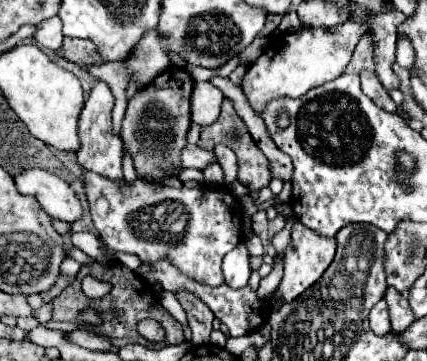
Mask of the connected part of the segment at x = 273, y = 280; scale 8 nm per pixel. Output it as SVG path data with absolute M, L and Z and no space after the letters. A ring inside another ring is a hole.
M275 260L273 272L271 272L269 276L265 276L265 278L261 280L261 284L259 284L259 290L257 290L259 296L269 298L269 296L275 292L275 288L279 286L281 278L283 278L283 262L281 262L281 260Z

